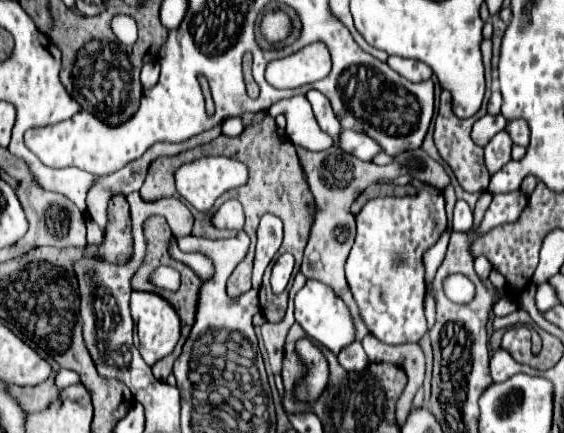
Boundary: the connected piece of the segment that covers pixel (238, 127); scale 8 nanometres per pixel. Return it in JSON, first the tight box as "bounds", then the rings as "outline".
{"bounds":[222,118,244,138],"outline":[[[230,118],[230,120],[224,120],[222,122],[222,134],[228,136],[228,138],[234,138],[234,136],[240,136],[244,130],[244,124],[240,118]]]}

